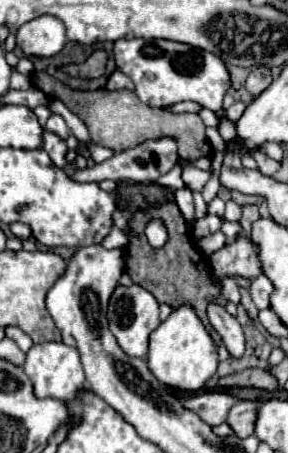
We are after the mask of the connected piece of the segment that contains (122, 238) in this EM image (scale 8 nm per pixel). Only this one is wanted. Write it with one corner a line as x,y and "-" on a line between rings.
113,227
111,229
111,233
103,239
103,243
101,243
105,249
125,249
127,245
129,245
129,237
123,233
123,231
119,231
117,227

